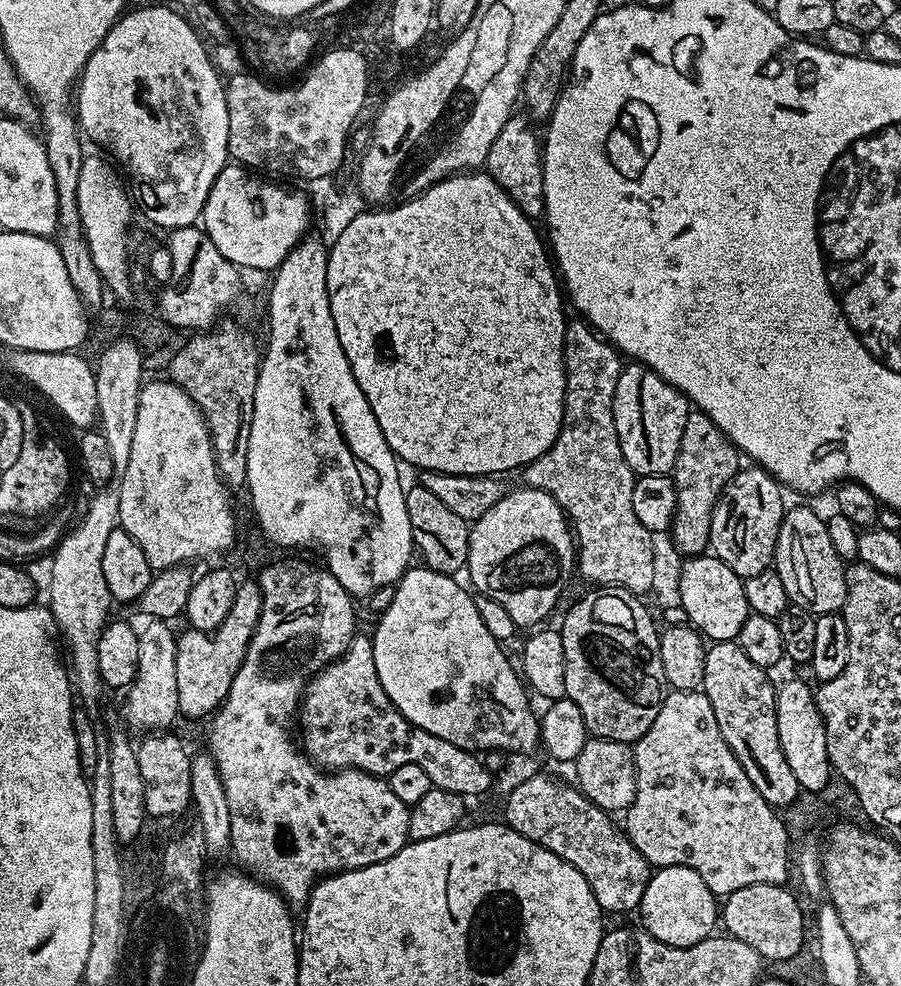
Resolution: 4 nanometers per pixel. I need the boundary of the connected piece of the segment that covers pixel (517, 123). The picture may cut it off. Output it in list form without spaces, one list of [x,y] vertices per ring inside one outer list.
[[[513,114],[502,126],[502,134],[494,138],[490,146],[490,154],[485,158],[483,167],[506,190],[509,198],[522,210],[522,214],[529,216],[536,222],[544,214],[544,162],[542,159],[542,140],[528,129],[530,120],[527,115]]]

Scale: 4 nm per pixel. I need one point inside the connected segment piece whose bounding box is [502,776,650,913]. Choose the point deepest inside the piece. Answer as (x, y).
(561, 819)

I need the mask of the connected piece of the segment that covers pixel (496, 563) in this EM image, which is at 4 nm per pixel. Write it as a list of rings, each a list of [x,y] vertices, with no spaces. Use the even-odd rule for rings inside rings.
[[[520,486],[517,492],[505,491],[504,497],[471,525],[467,572],[479,595],[506,606],[517,629],[528,630],[547,621],[544,619],[564,592],[564,583],[572,572],[574,576],[574,533],[568,517],[555,498],[542,490]]]

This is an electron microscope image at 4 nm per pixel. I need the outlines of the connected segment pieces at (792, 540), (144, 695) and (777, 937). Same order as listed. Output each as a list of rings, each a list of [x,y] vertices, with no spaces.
[[[789,507],[785,511],[776,543],[774,567],[782,578],[782,586],[786,586],[791,603],[810,610],[816,616],[843,609],[846,602],[846,564],[830,542],[825,517],[820,517],[814,509]]]
[[[155,618],[138,632],[138,670],[136,677],[126,689],[128,697],[124,700],[124,720],[139,734],[152,734],[157,730],[168,730],[172,719],[177,719],[178,682],[174,679],[174,658],[176,657],[175,631],[171,632],[165,621]]]
[[[755,884],[734,890],[722,904],[722,928],[727,935],[754,946],[765,961],[791,958],[806,944],[804,912],[791,892],[783,884]]]

